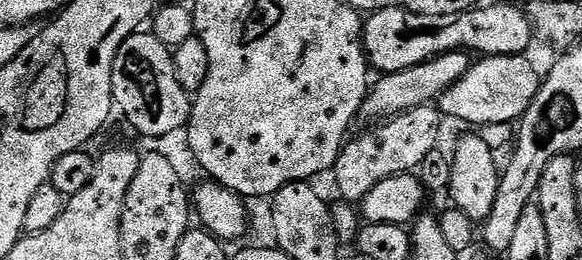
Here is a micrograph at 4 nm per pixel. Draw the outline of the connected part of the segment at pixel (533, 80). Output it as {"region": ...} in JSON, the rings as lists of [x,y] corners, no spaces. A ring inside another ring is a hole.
{"region":[[[522,54],[484,55],[472,63],[469,72],[457,84],[442,94],[437,103],[439,112],[448,119],[473,124],[475,128],[510,125],[518,121],[542,86],[541,74],[529,59],[528,55]]]}

